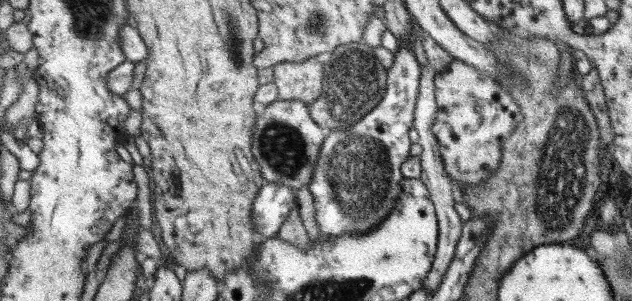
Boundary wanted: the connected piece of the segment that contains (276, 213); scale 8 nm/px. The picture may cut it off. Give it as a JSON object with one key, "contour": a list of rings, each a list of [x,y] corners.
{"contour":[[[281,182],[265,184],[254,203],[254,225],[258,234],[265,239],[275,237],[295,207],[291,186]]]}

